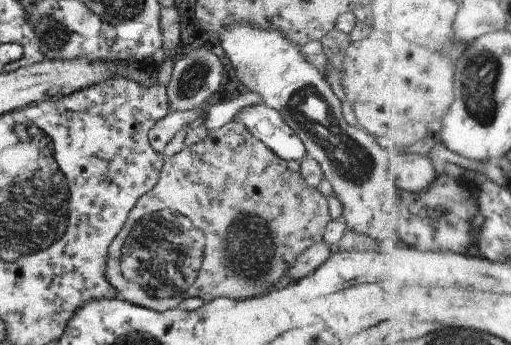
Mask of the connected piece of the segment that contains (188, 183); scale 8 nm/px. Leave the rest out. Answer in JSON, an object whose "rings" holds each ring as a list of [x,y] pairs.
{"rings":[[[237,120],[226,122],[217,130],[209,131],[205,138],[191,146],[184,146],[176,154],[165,157],[163,166],[159,171],[158,181],[151,190],[142,194],[133,208],[127,213],[127,218],[115,238],[109,244],[106,254],[105,278],[115,289],[115,298],[123,299],[131,304],[163,312],[174,309],[185,297],[201,298],[209,302],[217,297],[227,297],[233,300],[241,300],[247,297],[259,295],[279,276],[285,276],[290,264],[293,264],[298,254],[301,254],[308,246],[322,240],[325,226],[330,221],[327,213],[326,197],[321,195],[316,188],[307,186],[299,172],[292,172],[285,166],[286,161],[279,158],[269,150],[260,140],[257,140]]]}

